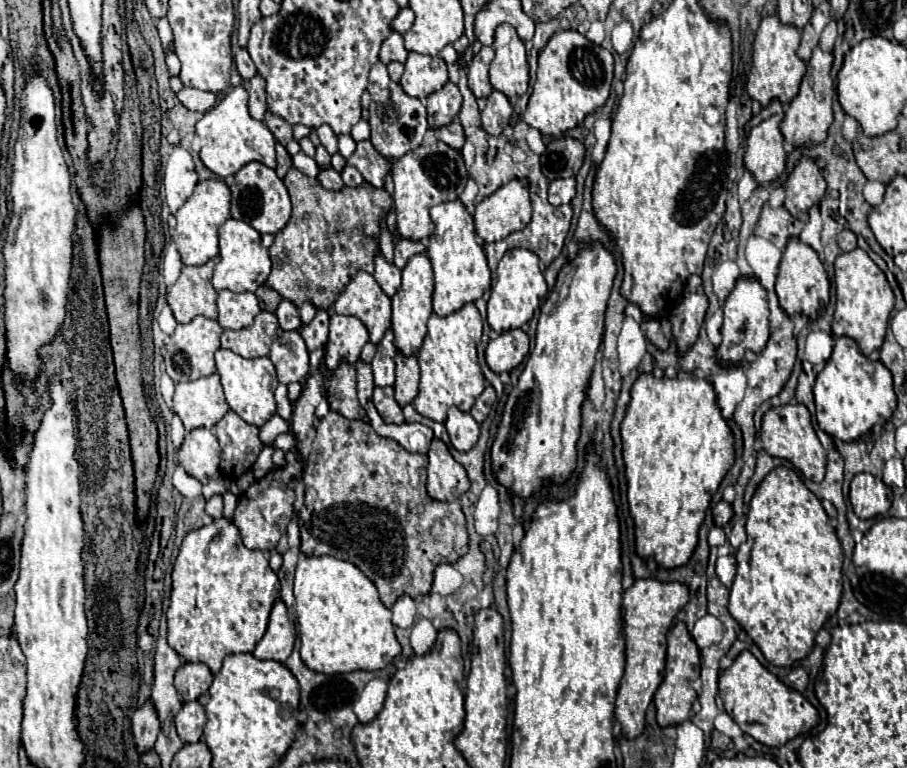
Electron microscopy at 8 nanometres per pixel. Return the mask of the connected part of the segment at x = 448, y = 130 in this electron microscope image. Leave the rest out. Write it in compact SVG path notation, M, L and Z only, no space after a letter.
M456 118L454 122L446 124L446 126L440 126L440 128L434 128L434 136L442 142L446 142L448 146L460 150L462 144L464 144L464 132L462 132L462 126L460 126L460 120Z

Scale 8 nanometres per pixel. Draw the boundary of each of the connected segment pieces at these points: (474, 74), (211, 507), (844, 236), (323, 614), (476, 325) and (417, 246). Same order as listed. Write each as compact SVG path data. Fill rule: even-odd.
M482 46L478 54L472 56L468 64L468 86L476 98L486 98L492 92L492 84L488 80L488 68L494 58L494 50L490 46Z
M220 494L212 496L212 498L206 502L206 512L208 512L212 518L223 517L223 499Z
M842 230L842 232L838 234L838 246L840 246L840 250L844 250L844 252L854 250L854 248L856 248L856 234L850 232L850 230Z
M306 556L296 566L293 586L296 624L300 630L300 656L304 664L322 674L382 670L400 654L392 612L380 602L372 580L354 564L334 556Z
M468 302L458 312L450 316L432 314L428 320L428 332L416 358L420 362L420 390L414 398L414 408L418 414L444 422L446 410L450 406L462 408L462 412L470 412L474 400L482 394L484 388L484 374L480 370L476 358L476 344L482 336L482 318L474 302Z
M398 238L398 242L394 244L394 264L398 268L404 268L406 260L410 260L410 256L414 256L418 252L426 252L426 246L422 242L414 242L414 240L408 240L408 238Z

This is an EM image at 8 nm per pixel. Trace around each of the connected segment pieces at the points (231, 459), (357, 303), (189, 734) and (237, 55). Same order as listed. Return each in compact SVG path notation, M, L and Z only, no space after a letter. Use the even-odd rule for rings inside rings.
M228 410L224 418L214 426L214 432L222 448L220 472L224 472L226 478L234 480L252 470L258 454L264 448L258 438L258 426L246 424L236 412Z
M364 270L354 274L344 292L336 298L332 310L336 314L360 318L370 332L372 344L378 344L390 328L390 298L384 294L374 276Z
M186 702L176 714L176 730L182 742L198 742L206 726L206 712L200 702Z
M238 48L234 52L234 62L236 62L238 72L240 72L240 76L244 80L250 80L252 76L256 76L256 66L254 66L254 62L252 62L252 58L250 58L250 54L248 54L246 48Z

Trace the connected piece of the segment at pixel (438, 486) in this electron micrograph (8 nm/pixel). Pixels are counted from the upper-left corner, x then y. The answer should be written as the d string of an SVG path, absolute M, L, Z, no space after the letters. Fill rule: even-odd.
M438 438L432 440L428 458L428 494L442 502L458 500L470 488L470 480L462 464L452 458L448 446Z

